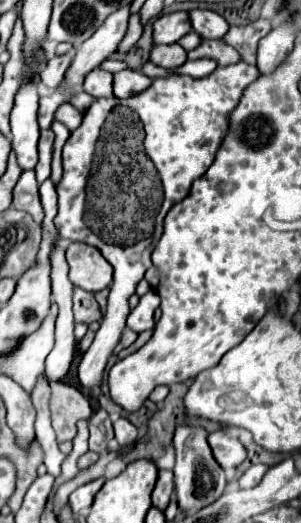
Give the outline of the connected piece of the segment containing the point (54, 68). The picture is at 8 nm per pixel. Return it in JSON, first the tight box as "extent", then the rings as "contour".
{"extent":[40,53,72,89],"contour":[[[66,53],[66,55],[60,55],[60,57],[48,59],[44,71],[40,73],[42,83],[44,83],[46,87],[54,87],[54,89],[56,89],[56,87],[62,83],[64,73],[66,73],[70,61],[72,61],[72,53]]]}

